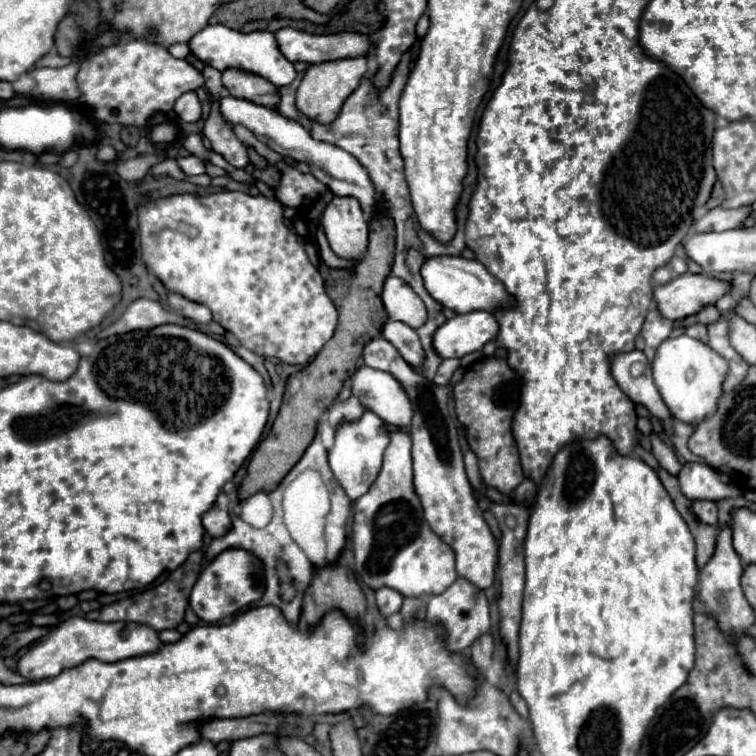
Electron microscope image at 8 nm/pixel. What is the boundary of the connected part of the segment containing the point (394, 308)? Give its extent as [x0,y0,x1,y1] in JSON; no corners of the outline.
[382,276,426,328]

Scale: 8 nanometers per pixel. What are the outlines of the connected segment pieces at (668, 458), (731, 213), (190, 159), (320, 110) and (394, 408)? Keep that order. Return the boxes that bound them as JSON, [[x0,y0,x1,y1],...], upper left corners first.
[[650,434,682,476],[694,206,752,232],[176,156,206,176],[296,56,368,124],[352,366,412,430]]

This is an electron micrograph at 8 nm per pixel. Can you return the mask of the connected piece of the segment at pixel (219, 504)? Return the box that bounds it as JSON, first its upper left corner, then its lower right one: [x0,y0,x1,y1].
[202,492,230,536]

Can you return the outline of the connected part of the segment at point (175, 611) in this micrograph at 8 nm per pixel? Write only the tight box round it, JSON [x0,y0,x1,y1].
[86,550,202,632]

